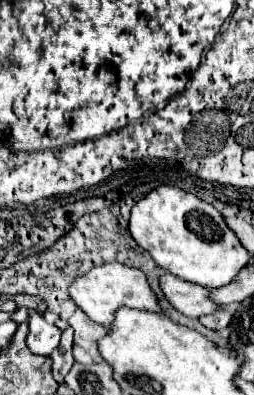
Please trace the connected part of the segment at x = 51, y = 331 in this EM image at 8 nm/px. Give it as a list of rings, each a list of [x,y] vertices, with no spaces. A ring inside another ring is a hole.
[[[30,310],[28,316],[28,336],[26,336],[26,344],[34,354],[40,356],[50,356],[52,350],[58,348],[60,344],[60,330],[56,326],[50,326],[44,322],[44,318]]]

